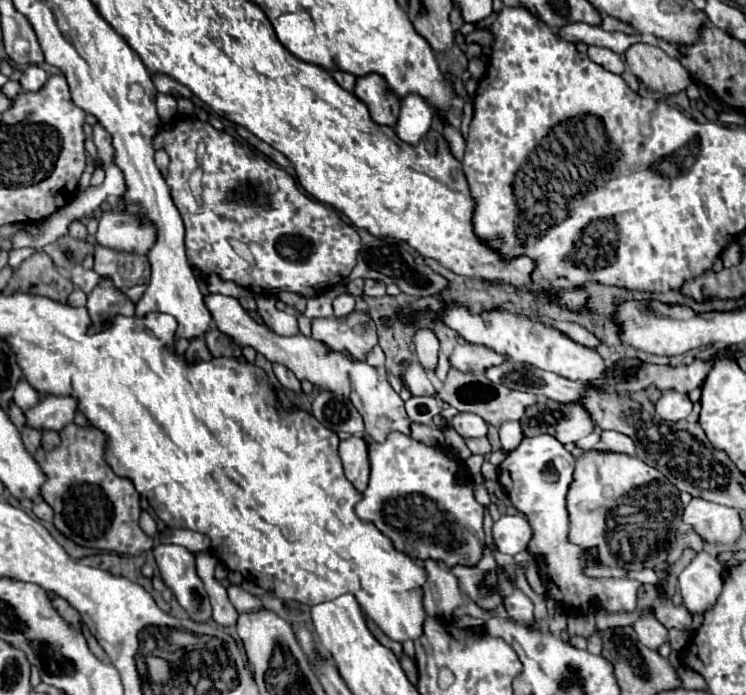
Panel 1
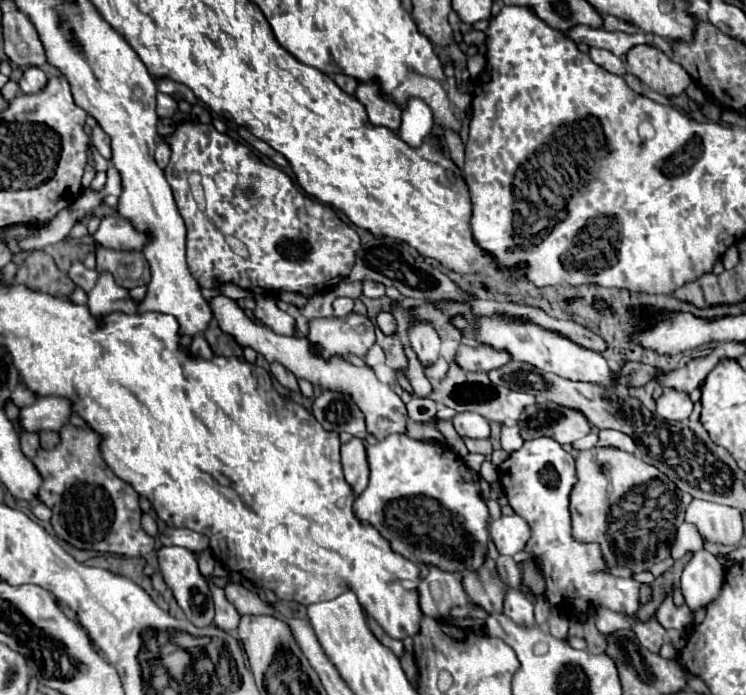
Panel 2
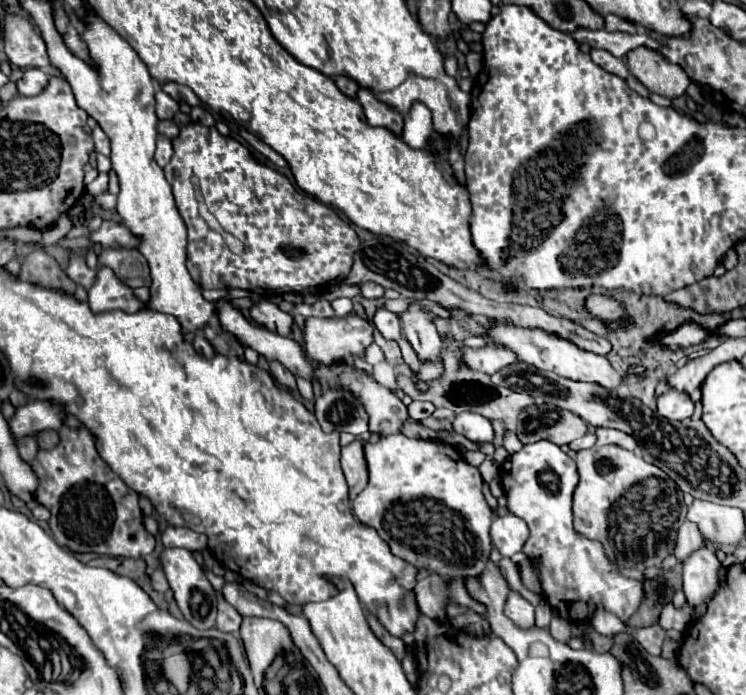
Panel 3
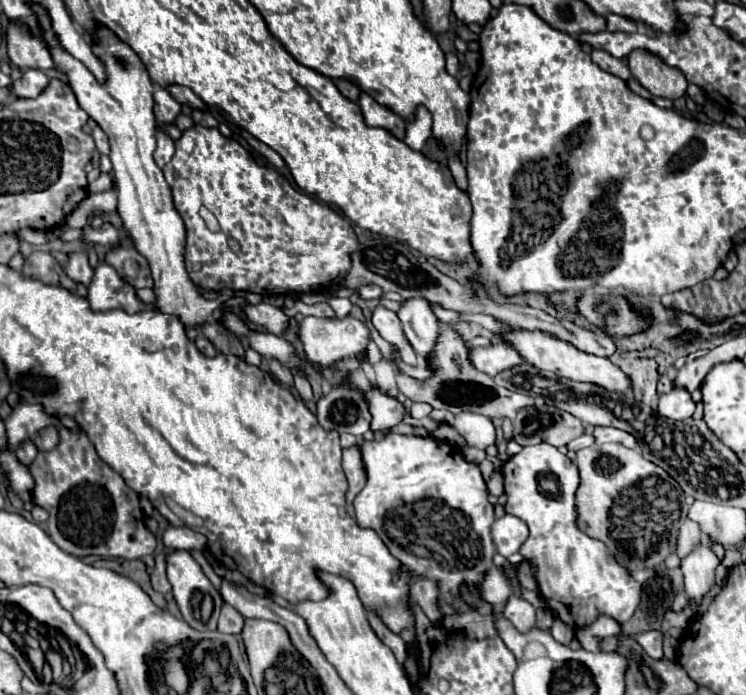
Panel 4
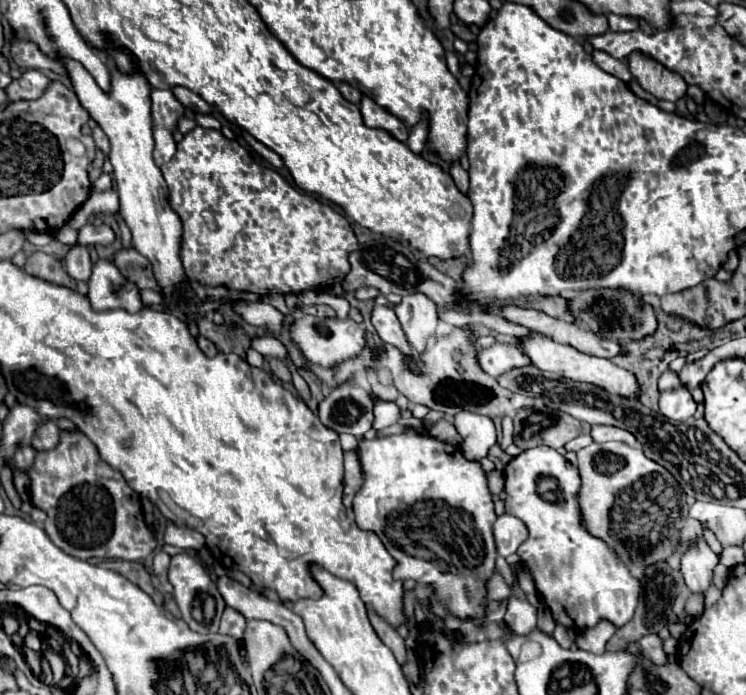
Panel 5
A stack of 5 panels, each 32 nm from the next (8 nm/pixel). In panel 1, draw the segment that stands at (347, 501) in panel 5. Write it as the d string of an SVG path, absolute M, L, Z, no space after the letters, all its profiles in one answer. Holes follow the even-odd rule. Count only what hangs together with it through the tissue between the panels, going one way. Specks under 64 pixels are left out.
M350 436L348 440L342 440L338 446L342 464L344 464L344 474L346 478L354 484L356 490L364 492L368 484L368 446L364 438Z

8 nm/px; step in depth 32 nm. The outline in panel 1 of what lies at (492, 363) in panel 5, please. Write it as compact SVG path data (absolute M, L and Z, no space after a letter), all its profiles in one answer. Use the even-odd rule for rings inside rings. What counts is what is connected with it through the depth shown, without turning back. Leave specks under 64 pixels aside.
M456 344L448 362L450 366L458 368L460 372L484 372L484 368L502 364L506 358L496 354L494 350L486 348L486 346L478 346L478 344Z

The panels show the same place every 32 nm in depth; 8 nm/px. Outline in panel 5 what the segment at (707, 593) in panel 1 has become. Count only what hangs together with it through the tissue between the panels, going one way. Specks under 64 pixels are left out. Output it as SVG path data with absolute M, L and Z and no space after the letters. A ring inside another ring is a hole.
M702 538L682 556L682 574L692 594L704 594L710 588L716 564L718 556Z

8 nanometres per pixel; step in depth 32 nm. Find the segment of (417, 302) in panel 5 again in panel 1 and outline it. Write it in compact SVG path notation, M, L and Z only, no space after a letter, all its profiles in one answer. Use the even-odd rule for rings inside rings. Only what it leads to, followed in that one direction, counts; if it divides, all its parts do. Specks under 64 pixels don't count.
M418 328L414 332L414 344L416 344L416 352L418 352L418 360L424 366L426 372L434 372L434 368L438 366L438 338L430 328Z

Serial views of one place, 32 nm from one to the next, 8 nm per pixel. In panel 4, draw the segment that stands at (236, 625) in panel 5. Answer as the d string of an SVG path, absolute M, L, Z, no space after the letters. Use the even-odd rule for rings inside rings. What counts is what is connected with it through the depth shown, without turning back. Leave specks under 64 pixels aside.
M222 604L222 612L218 618L218 632L224 634L240 634L244 626L244 616L240 612L236 612L234 608L230 608L230 604Z

